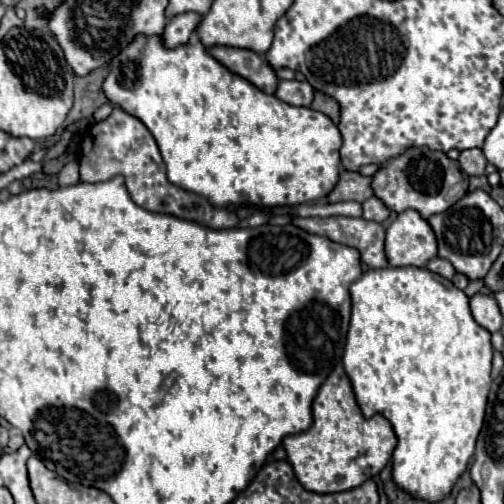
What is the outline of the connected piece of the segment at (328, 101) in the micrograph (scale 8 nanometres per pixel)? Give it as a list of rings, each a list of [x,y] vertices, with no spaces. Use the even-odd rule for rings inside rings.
[[[315,91],[315,99],[313,99],[311,107],[315,111],[325,113],[333,123],[339,123],[339,107],[337,107],[337,101],[333,97],[329,97],[329,95],[321,93],[321,91]]]

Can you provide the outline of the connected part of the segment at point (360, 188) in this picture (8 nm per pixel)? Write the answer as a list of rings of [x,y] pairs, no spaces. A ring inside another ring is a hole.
[[[341,171],[337,187],[327,195],[327,201],[337,203],[337,201],[357,201],[363,203],[373,195],[371,189],[371,177],[365,177],[361,173],[353,171]]]

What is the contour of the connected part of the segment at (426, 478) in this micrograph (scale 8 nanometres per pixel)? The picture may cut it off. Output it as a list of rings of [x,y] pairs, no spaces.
[[[427,267],[369,269],[361,275],[361,279],[357,279],[351,285],[349,293],[351,293],[351,323],[349,323],[349,331],[347,331],[343,367],[345,367],[345,373],[351,381],[351,385],[353,385],[357,403],[359,403],[365,417],[373,417],[375,413],[381,413],[391,421],[391,425],[395,429],[395,435],[399,439],[395,453],[393,453],[393,479],[395,479],[395,483],[403,491],[411,493],[413,497],[419,497],[419,499],[425,499],[431,503],[439,501],[451,491],[457,477],[467,469],[467,463],[475,451],[475,441],[477,441],[477,435],[479,435],[481,425],[483,425],[487,395],[489,395],[492,383],[493,347],[491,347],[491,333],[473,319],[473,315],[469,311],[469,297],[461,289],[457,289],[449,279],[429,271]]]

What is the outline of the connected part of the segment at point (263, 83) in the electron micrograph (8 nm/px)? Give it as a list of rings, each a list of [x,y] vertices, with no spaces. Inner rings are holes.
[[[209,47],[207,51],[231,73],[247,79],[265,93],[275,93],[279,79],[263,55],[237,47]]]

